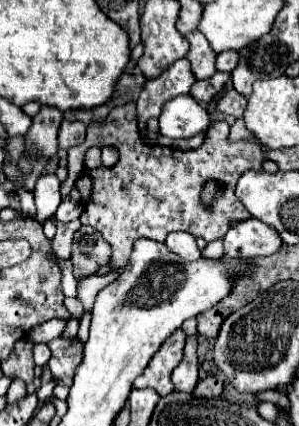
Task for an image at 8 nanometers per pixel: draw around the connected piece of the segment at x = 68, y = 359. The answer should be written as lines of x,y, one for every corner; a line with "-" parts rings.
53,339
47,343
51,349
51,359
49,359
49,369
53,371
53,379
55,383
65,383
71,385
73,383
73,375
77,365
83,359
83,345
81,343
73,343
71,339

